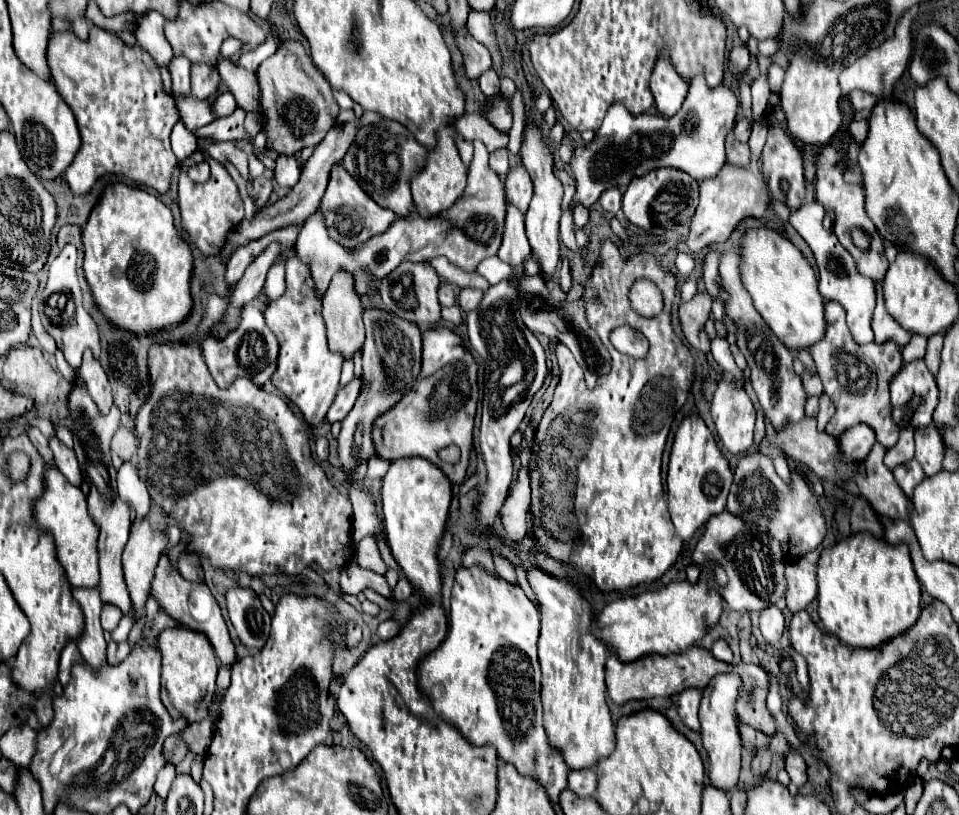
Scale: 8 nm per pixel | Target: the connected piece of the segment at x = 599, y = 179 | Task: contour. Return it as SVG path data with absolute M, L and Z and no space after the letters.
M696 75L690 81L690 91L684 101L684 107L674 117L662 117L658 113L654 113L654 115L646 113L646 115L634 117L622 107L622 103L614 103L608 109L602 129L596 133L594 141L588 145L578 145L576 155L572 155L572 159L570 159L570 167L572 167L574 179L576 179L574 205L580 201L596 201L606 189L610 189L614 185L626 187L632 181L632 177L640 177L644 171L654 169L654 167L676 167L676 169L688 171L696 181L716 177L720 167L726 163L724 141L726 141L728 131L734 129L738 107L740 107L738 97L734 95L734 91L730 87L726 87L722 83L712 89L712 87L708 87L704 75Z

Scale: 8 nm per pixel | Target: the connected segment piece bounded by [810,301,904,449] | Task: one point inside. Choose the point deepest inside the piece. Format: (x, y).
(856, 377)

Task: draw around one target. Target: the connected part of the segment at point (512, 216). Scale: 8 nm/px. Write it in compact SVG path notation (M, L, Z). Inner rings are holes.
M506 199L506 227L504 227L504 239L498 249L498 257L502 261L512 263L516 269L514 277L522 277L522 263L530 257L530 243L526 239L524 229L524 215L520 209Z

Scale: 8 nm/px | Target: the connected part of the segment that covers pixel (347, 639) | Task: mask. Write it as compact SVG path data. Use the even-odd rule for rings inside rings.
M348 625L346 635L344 635L344 643L346 643L348 647L352 647L352 645L358 645L360 639L362 639L362 629L360 629L358 625Z

